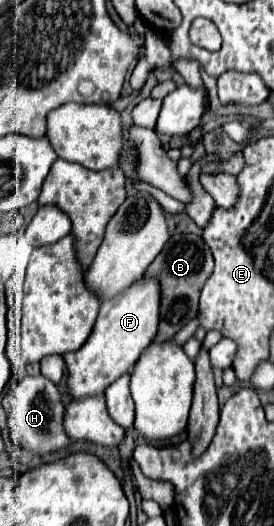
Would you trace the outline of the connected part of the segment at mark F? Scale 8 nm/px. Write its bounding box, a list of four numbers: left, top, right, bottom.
[64,279,160,399]

